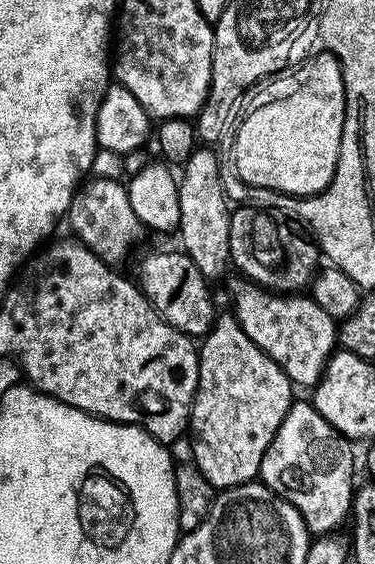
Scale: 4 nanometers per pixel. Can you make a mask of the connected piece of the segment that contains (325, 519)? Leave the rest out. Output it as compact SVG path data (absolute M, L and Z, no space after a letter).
M301 400L294 401L293 406L287 412L287 416L283 416L283 424L279 424L279 428L275 432L275 436L271 440L271 444L267 448L267 452L261 461L260 481L264 482L269 489L273 490L280 498L286 498L296 510L303 516L305 527L309 529L310 535L313 536L329 536L334 533L345 522L345 517L350 517L351 507L353 505L353 495L355 493L355 485L353 486L353 450L350 439L344 438L331 424L327 424L327 420L323 420L323 416L319 416L319 412L314 408L312 401Z

